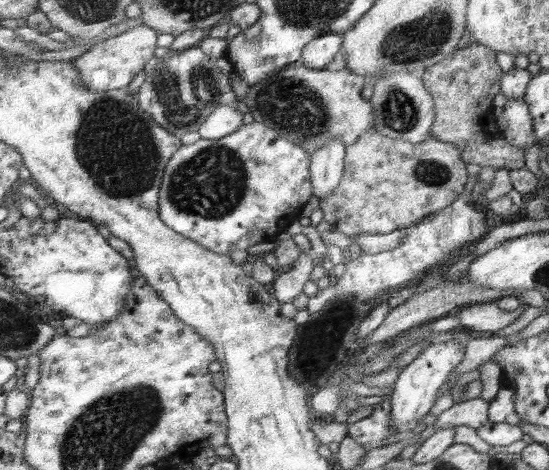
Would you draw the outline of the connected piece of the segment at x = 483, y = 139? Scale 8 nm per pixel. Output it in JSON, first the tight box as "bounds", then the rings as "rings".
{"bounds":[422,40,526,170],"rings":[[[476,40],[449,55],[441,63],[428,67],[422,75],[424,86],[432,94],[436,106],[436,122],[432,136],[438,140],[457,144],[462,158],[478,164],[482,170],[526,168],[524,151],[502,136],[494,113],[494,98],[501,92],[504,73],[496,62],[496,51],[478,44]]]}

